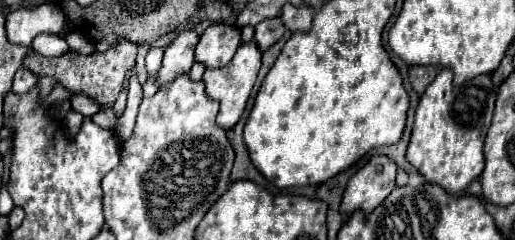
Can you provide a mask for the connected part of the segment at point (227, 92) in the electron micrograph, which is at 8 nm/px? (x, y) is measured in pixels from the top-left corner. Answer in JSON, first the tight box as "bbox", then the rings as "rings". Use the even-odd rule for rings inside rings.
{"bbox":[203,43,261,131],"rings":[[[243,43],[235,57],[231,59],[231,63],[225,65],[225,67],[219,67],[219,69],[205,69],[205,75],[203,75],[203,83],[205,83],[205,93],[209,99],[213,101],[219,101],[221,109],[219,109],[219,115],[217,115],[217,125],[225,131],[233,129],[235,123],[239,121],[245,105],[247,105],[247,99],[249,99],[249,93],[255,85],[255,79],[257,79],[257,71],[261,67],[261,53],[257,49],[255,43]]]}

